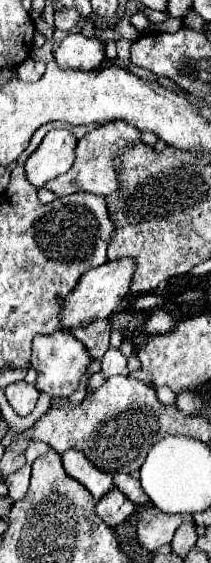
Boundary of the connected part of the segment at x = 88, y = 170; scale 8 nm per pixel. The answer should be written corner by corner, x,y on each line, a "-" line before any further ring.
109,121
109,123
101,125
101,127
97,127
95,131
87,133
77,143
77,151
75,151
77,159
75,159
73,167
65,175
59,175
59,177
47,181
45,187
49,191
53,191
57,197
71,195
71,193
77,193
77,191
95,193
95,195
111,195
117,189
117,177
115,177
115,171
113,171
113,155
121,147
121,145
115,145
117,141
139,143
141,141
139,139
139,129
135,129
127,121

